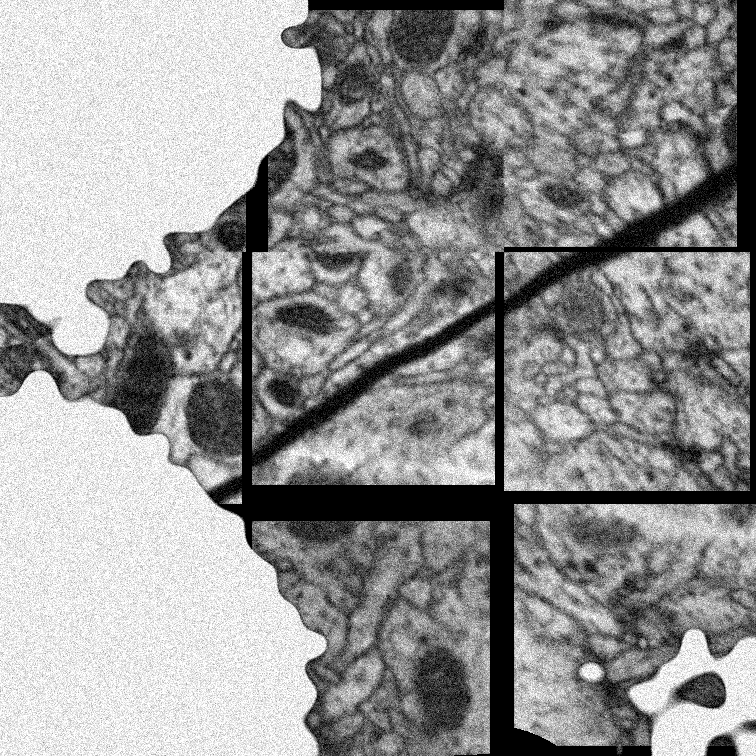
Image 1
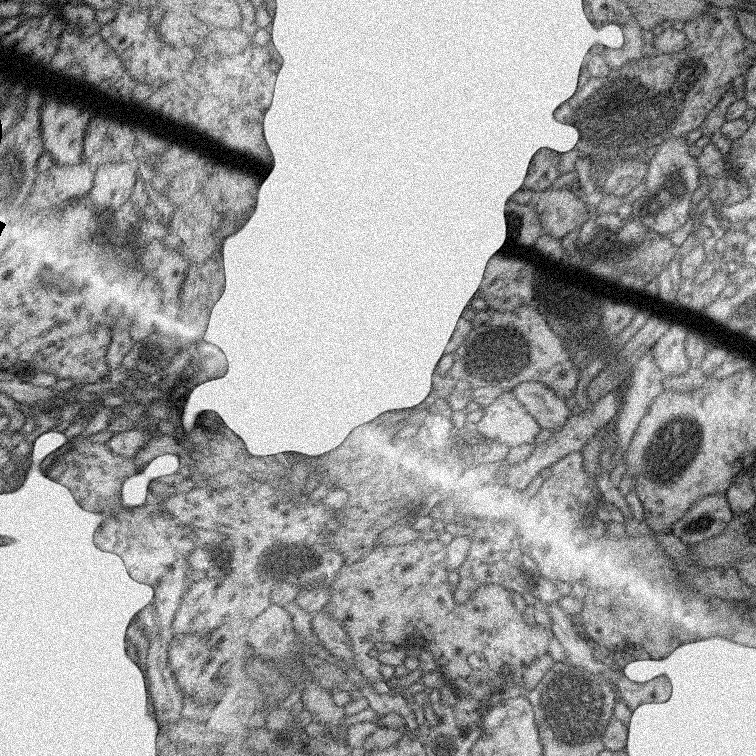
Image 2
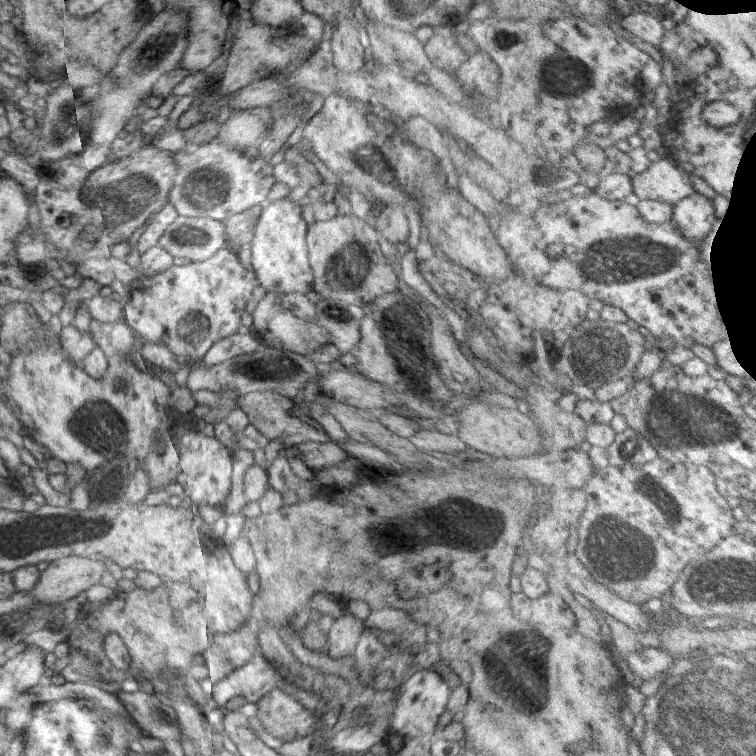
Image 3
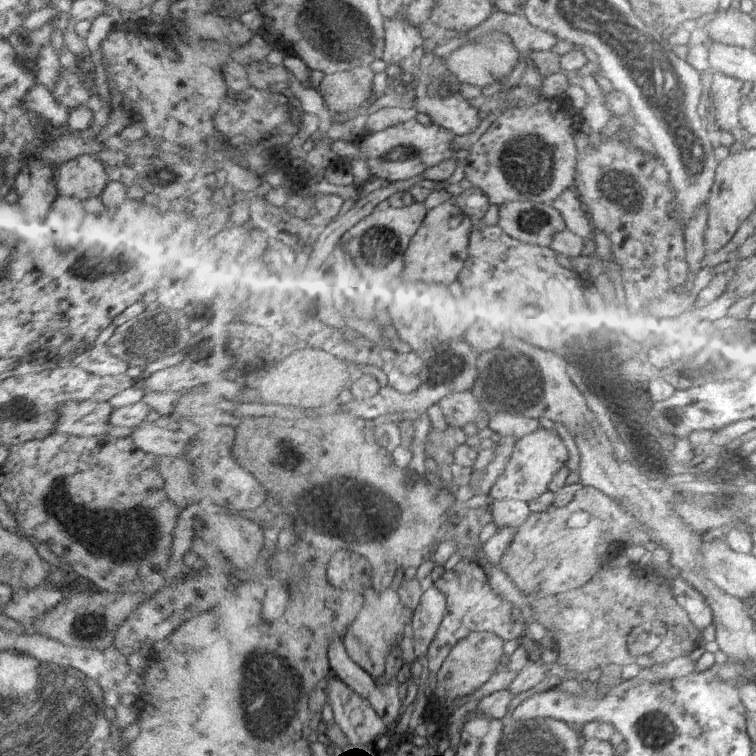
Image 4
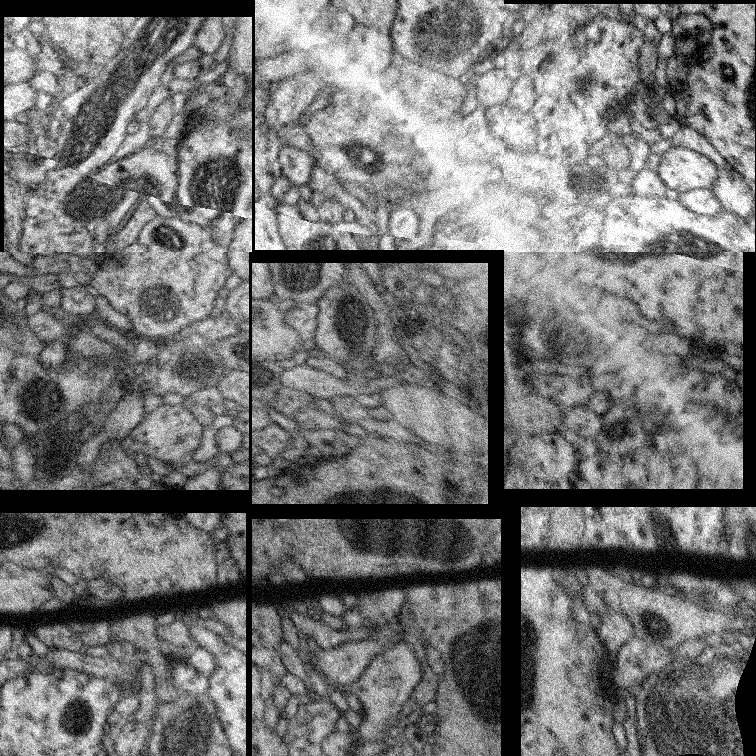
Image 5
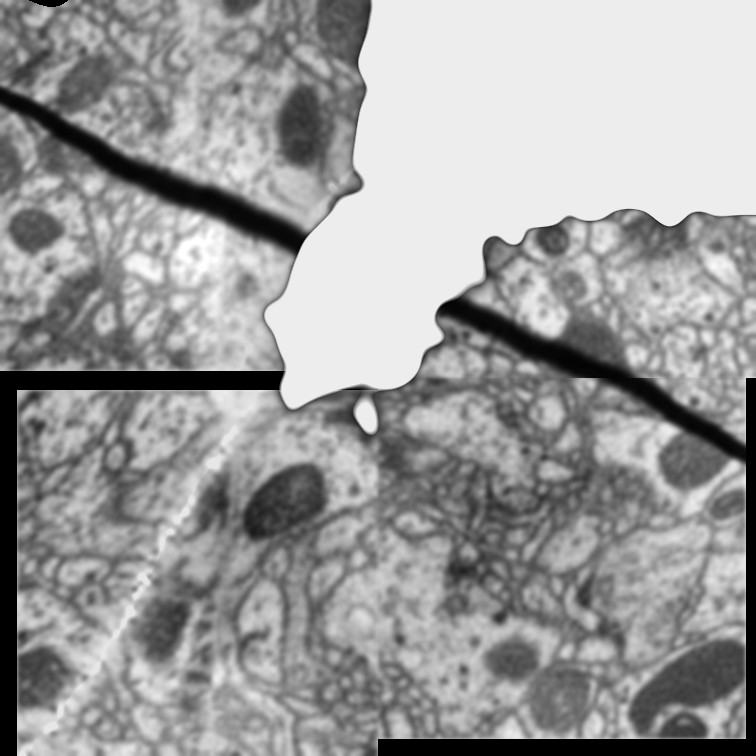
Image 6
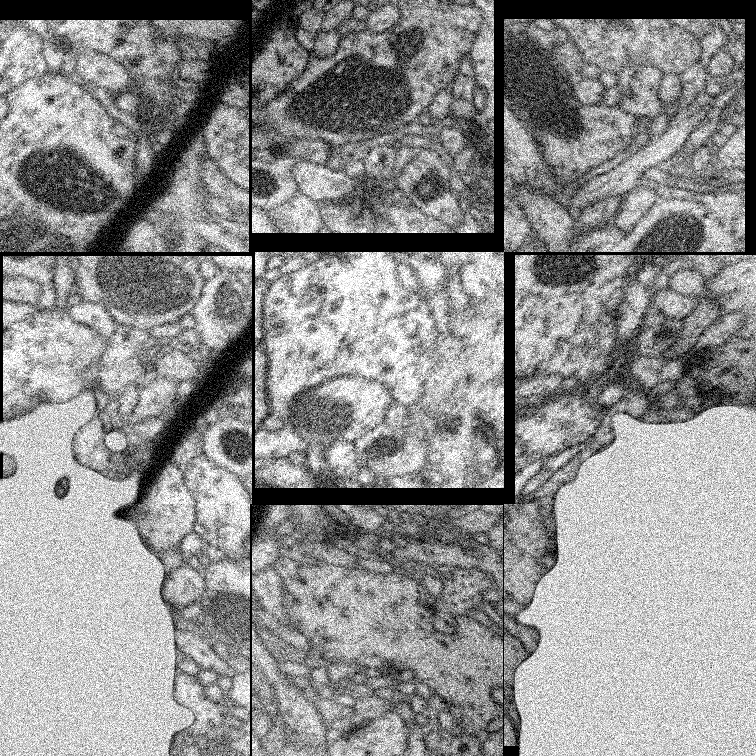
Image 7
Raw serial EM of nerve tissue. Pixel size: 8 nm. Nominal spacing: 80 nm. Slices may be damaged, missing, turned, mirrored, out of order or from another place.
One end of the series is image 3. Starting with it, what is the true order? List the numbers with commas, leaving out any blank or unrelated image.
3, 5, 4, 1, 2, 7, 6

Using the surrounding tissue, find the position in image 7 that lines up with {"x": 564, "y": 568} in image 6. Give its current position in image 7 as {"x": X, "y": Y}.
{"x": 523, "y": 594}

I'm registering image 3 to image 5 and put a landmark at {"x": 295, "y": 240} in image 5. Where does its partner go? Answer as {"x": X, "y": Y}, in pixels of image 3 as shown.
{"x": 321, "y": 244}

